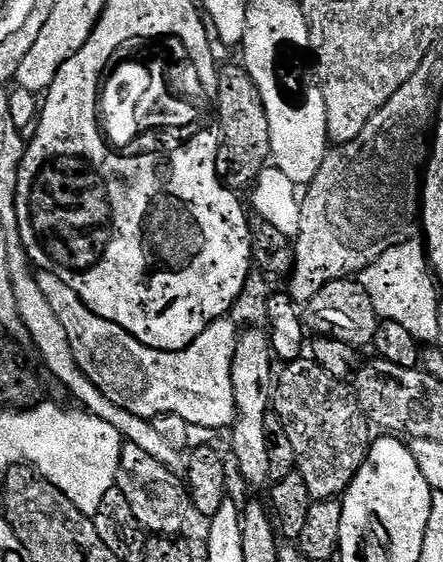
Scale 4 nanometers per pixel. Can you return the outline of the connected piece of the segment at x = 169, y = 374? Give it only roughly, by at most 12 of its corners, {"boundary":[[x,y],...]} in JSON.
{"boundary":[[35,273],[85,375],[117,407],[234,425],[237,325],[166,353]]}

